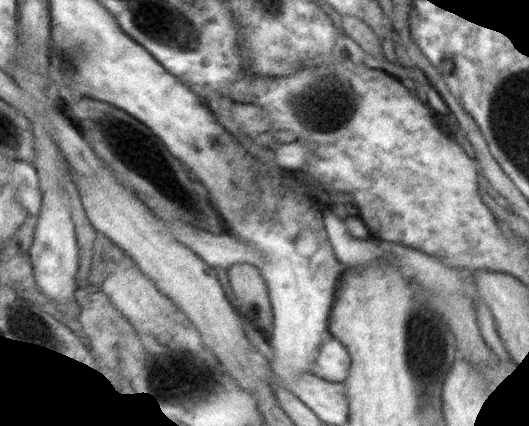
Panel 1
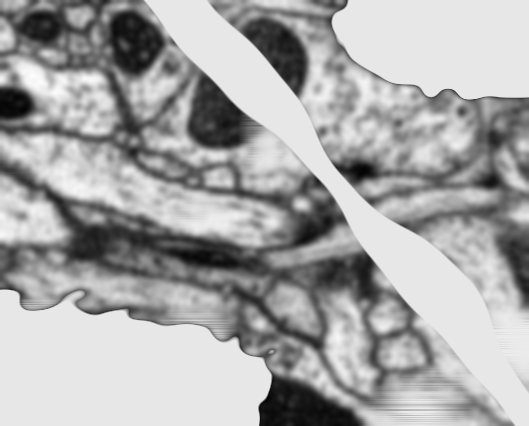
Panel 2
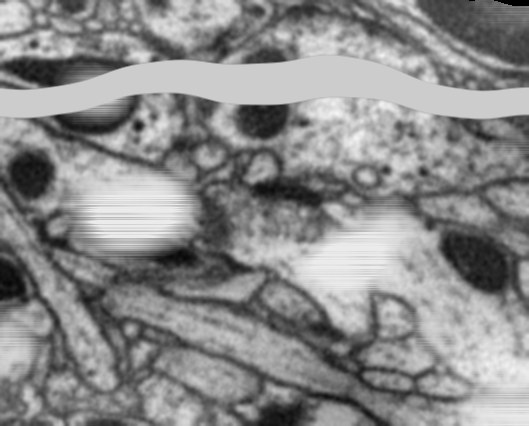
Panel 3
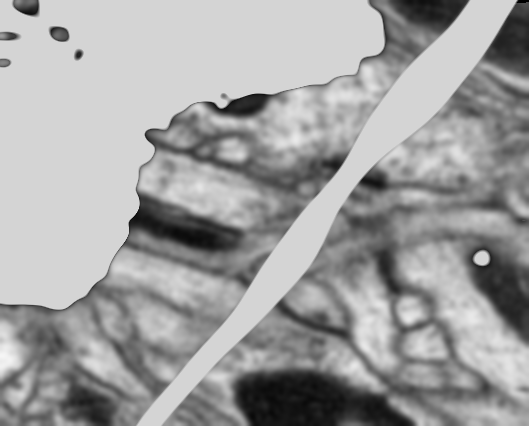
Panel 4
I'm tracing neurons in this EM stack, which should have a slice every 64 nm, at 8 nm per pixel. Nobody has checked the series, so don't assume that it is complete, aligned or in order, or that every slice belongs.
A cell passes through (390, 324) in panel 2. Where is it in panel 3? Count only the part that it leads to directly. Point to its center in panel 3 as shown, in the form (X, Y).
(393, 320)

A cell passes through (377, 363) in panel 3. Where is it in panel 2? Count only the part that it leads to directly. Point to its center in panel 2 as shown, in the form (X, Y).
(404, 352)

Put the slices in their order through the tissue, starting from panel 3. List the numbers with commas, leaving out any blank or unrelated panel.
3, 1, 4, 2

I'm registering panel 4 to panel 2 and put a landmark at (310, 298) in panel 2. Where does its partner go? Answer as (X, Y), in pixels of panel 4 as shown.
(338, 296)

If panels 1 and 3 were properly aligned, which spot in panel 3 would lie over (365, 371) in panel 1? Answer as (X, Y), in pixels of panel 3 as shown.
(432, 309)

